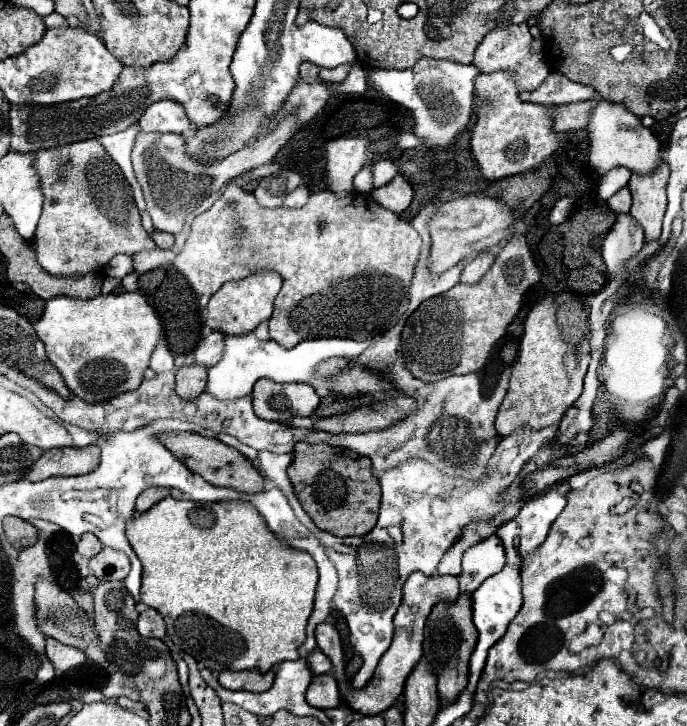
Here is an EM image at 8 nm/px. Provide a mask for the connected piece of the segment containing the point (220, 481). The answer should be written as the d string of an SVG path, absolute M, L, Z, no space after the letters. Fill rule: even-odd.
M181 432L181 434L163 436L163 442L175 456L179 456L187 464L187 468L191 468L191 472L197 472L199 476L203 476L213 486L233 488L233 490L251 492L251 494L261 492L265 488L265 478L253 466L253 462L247 460L239 450L223 444L221 440L203 438L203 436L193 434L193 432Z

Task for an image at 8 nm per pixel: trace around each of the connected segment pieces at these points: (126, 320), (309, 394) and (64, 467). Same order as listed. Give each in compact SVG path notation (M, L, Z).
M141 292L109 294L93 300L57 296L47 302L35 330L45 342L49 362L61 372L67 388L89 404L139 388L151 352L163 336L163 324Z
M259 380L253 388L253 408L263 420L287 422L297 416L311 416L321 398L311 384L279 384Z
M55 448L45 450L43 456L35 462L31 472L23 476L29 482L39 482L51 476L79 476L95 470L99 464L99 448Z

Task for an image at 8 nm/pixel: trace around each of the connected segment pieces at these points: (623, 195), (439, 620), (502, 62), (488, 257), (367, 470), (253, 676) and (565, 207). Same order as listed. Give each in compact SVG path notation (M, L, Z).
M623 186L617 194L613 194L609 200L607 200L609 208L615 212L615 214L627 214L629 208L631 208L631 192L627 186Z
M461 594L455 602L439 602L425 624L425 658L431 664L431 672L437 676L437 688L439 696L445 704L455 702L457 696L467 686L469 676L469 656L475 650L477 644L477 628L473 624L473 608L471 608L471 596Z
M527 24L495 28L477 46L473 64L485 74L497 72L497 70L511 70L511 72L515 72L515 80L517 80L521 90L535 90L549 76L549 66L547 66L543 54L533 54L531 52L531 40L533 40L533 36L529 34Z
M481 252L475 260L465 264L465 268L461 272L461 282L463 284L477 284L485 276L485 272L491 268L493 260L495 260L495 256L491 252Z
M295 444L295 460L289 466L289 478L295 486L295 494L305 508L305 512L313 518L313 522L335 536L365 536L375 526L379 514L381 486L379 480L371 472L371 460L363 458L347 448L333 448L329 444Z
M225 670L219 676L219 684L223 688L229 690L251 690L251 692L265 692L273 686L275 680L275 672L267 672L261 674L257 670L241 670L241 672L233 672L233 670Z
M563 198L555 204L555 208L551 210L551 216L549 216L549 222L551 224L561 224L567 220L569 216L569 210L571 210L571 204L573 204L573 198Z

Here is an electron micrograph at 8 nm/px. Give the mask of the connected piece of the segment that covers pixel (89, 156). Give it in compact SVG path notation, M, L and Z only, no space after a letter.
M97 138L37 150L33 166L41 178L41 192L45 196L33 244L37 262L49 274L89 274L107 266L117 254L133 256L141 250L157 248L141 226L135 200L131 204L131 186Z

